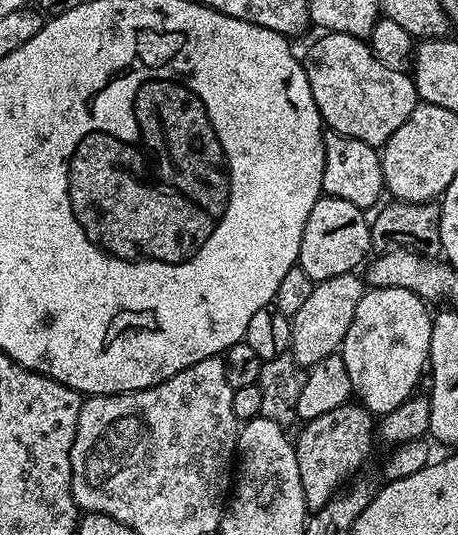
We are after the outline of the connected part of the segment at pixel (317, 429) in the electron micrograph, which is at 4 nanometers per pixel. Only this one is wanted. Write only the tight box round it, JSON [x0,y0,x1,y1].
[293,402,376,510]

